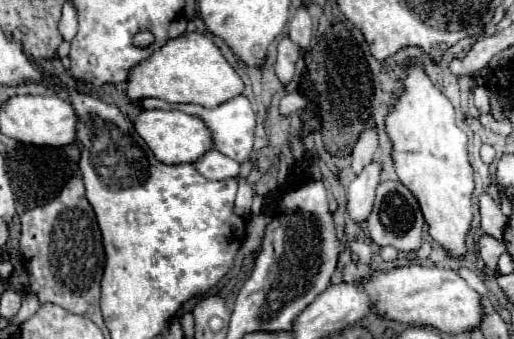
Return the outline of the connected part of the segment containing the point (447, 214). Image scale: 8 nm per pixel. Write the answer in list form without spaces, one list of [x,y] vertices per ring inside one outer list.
[[[411,62],[405,66],[405,80],[403,80],[403,92],[399,94],[397,102],[389,110],[385,118],[385,130],[391,138],[393,150],[391,158],[395,164],[395,172],[399,180],[413,192],[417,198],[421,212],[427,222],[427,230],[449,254],[461,256],[465,254],[465,238],[471,226],[473,218],[473,206],[471,206],[471,194],[473,194],[473,168],[467,158],[467,134],[457,128],[455,124],[455,108],[453,104],[443,96],[441,90],[435,88],[431,78],[425,74],[419,62]]]

